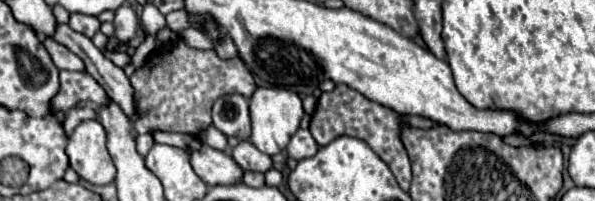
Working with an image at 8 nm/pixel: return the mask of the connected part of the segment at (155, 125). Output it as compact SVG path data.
M177 41L169 51L153 55L141 69L131 77L131 87L135 91L139 117L133 121L137 133L167 131L167 133L189 133L199 135L211 125L213 103L231 93L251 97L257 83L249 69L245 69L239 57L223 61L215 51L199 51Z

